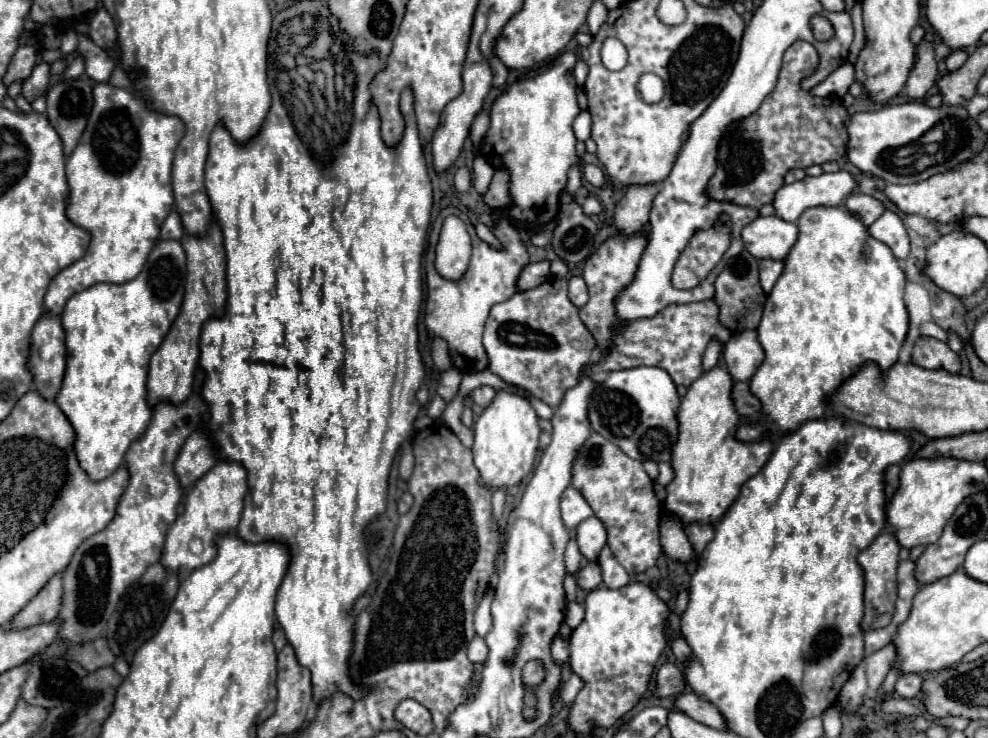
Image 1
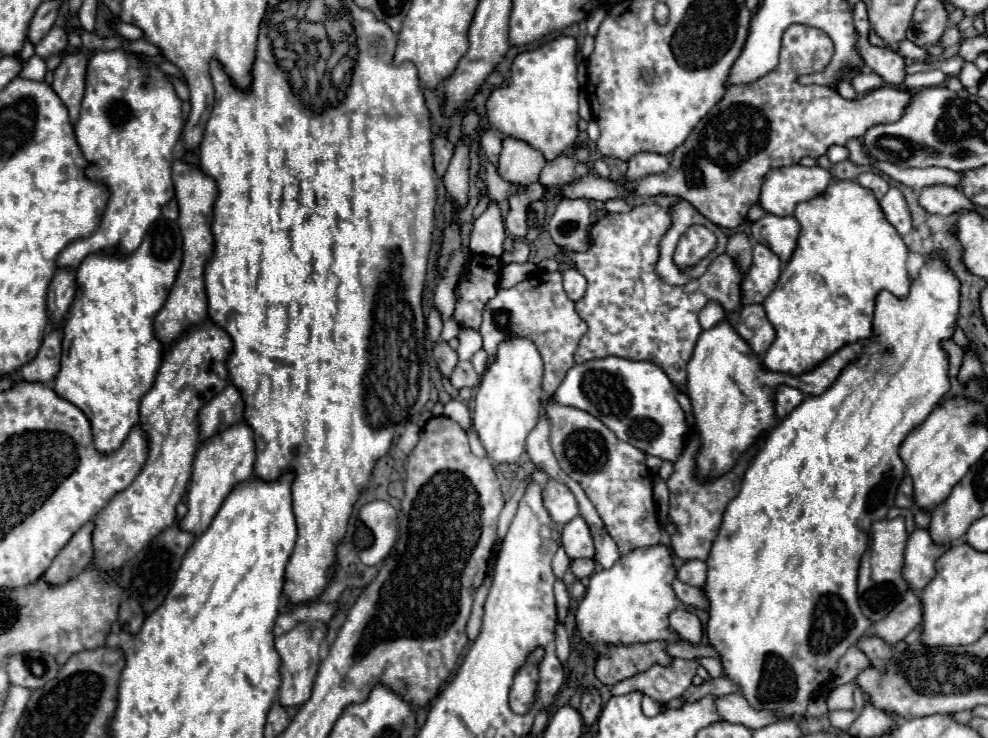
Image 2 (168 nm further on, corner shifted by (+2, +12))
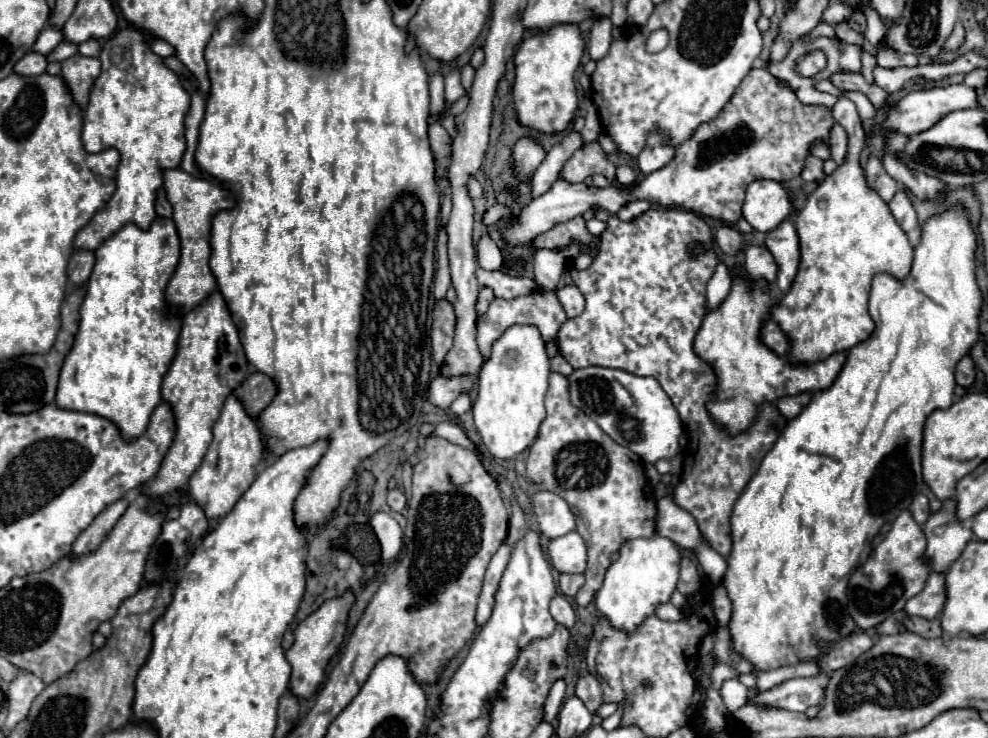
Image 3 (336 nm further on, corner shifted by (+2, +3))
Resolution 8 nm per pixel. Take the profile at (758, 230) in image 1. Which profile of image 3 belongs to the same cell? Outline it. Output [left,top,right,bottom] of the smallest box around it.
[764,219,800,291]

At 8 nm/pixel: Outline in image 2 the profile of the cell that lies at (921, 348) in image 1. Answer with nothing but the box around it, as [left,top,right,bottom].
[944,340,964,376]

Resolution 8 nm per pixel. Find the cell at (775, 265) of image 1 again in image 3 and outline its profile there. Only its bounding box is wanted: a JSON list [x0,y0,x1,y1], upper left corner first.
[744,247,776,285]

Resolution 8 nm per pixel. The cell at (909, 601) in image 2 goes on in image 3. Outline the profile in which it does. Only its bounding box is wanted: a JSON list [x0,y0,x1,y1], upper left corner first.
[904,573,944,621]

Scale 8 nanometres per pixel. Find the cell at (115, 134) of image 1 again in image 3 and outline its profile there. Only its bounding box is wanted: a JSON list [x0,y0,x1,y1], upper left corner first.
[74,27,190,251]

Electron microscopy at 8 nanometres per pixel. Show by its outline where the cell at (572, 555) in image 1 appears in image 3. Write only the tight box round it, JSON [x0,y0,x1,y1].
[550,593,574,629]

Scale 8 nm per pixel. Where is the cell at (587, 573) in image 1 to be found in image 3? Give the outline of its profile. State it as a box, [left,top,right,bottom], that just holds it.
[558,573,586,597]

